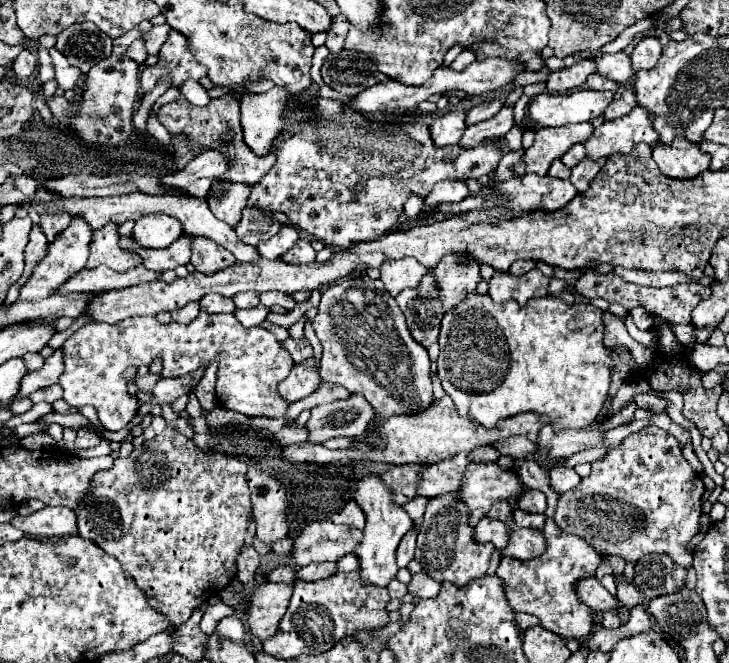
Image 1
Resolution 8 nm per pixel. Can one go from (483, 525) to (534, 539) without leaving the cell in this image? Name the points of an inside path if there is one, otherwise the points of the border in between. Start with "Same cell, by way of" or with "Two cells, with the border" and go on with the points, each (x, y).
Two cells, with the border (501, 551), (504, 548), (506, 548), (506, 546), (508, 546), (509, 537), (512, 533), (512, 529), (508, 526), (508, 524), (505, 523), (505, 521)

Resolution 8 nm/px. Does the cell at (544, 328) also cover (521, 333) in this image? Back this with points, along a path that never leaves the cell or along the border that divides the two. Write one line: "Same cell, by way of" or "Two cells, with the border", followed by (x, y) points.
Same cell, by way of (533, 331)

